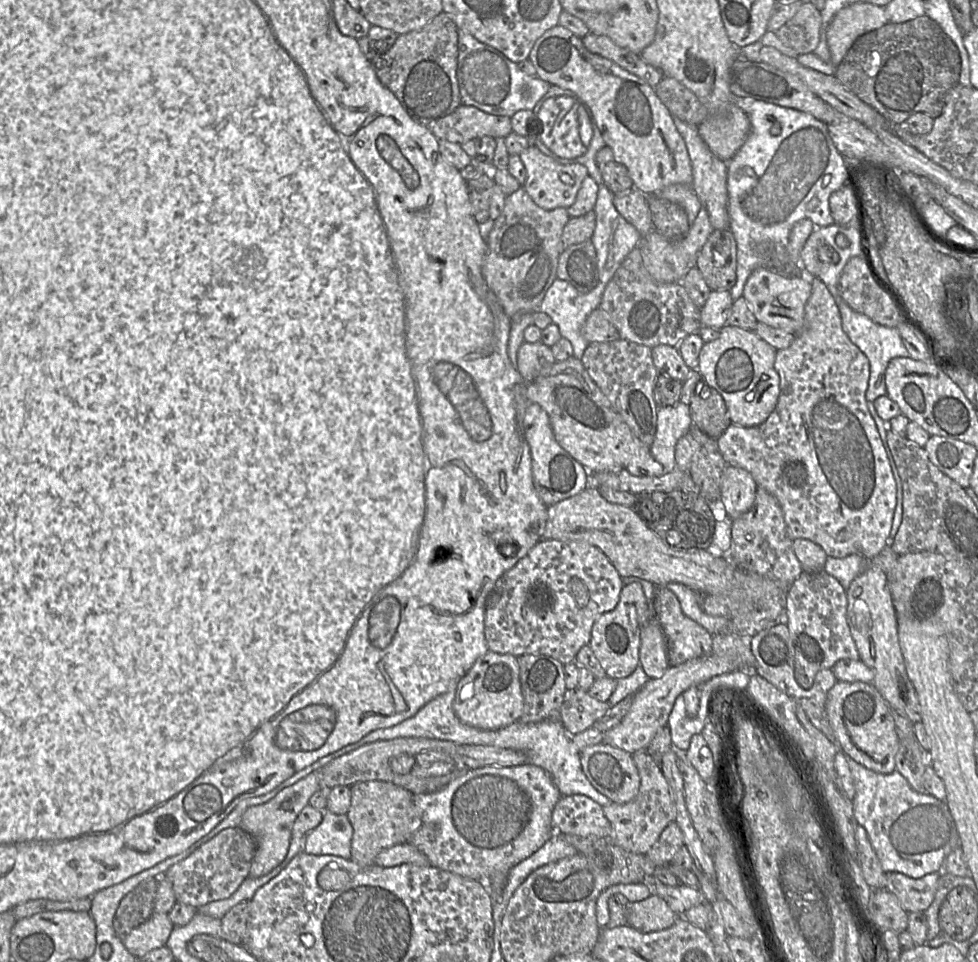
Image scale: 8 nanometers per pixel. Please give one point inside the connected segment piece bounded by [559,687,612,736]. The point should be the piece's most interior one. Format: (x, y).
(579, 711)

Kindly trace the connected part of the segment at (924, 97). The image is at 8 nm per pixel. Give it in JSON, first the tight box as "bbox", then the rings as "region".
{"bbox":[835,16,961,126],"region":[[[920,16],[907,22],[887,23],[876,30],[867,32],[860,36],[848,50],[841,63],[836,67],[835,77],[849,92],[853,93],[864,103],[878,111],[887,119],[888,122],[890,122],[890,124],[904,126],[905,121],[915,113],[925,113],[933,119],[940,116],[945,106],[945,100],[948,92],[957,84],[959,84],[960,71],[961,59],[959,50],[955,43],[935,21],[927,16]]]}

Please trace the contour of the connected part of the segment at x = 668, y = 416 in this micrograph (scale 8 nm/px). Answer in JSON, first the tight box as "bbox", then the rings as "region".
{"bbox":[650,402,692,473],"region":[[[678,402],[672,406],[658,407],[656,434],[650,452],[663,466],[665,473],[675,470],[676,443],[692,426],[689,405]]]}

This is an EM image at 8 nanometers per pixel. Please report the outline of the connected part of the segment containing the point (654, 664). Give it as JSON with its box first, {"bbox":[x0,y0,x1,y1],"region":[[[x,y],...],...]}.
{"bbox":[639,617,670,679],"region":[[[651,617],[641,632],[639,663],[649,679],[658,679],[670,667],[665,634],[656,617]]]}

